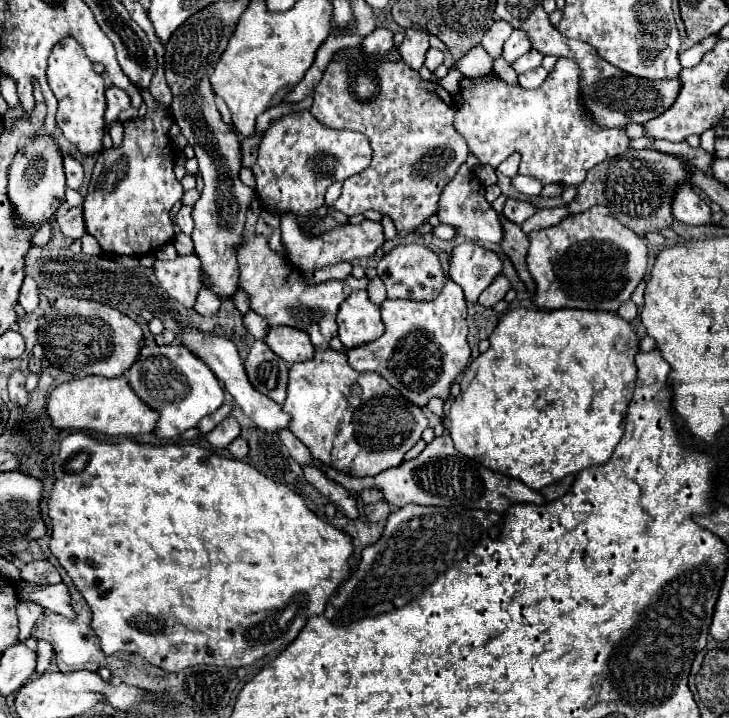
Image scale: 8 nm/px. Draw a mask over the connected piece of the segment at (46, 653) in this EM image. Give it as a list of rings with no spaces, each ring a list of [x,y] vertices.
[[[38,641],[36,653],[38,653],[38,659],[36,659],[36,673],[38,673],[38,675],[42,675],[42,673],[48,669],[50,661],[52,661],[54,649],[52,649],[52,645],[50,645],[48,641]]]

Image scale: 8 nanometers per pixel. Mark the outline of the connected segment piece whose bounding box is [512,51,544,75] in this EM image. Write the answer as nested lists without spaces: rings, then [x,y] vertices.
[[[528,51],[528,53],[522,55],[512,67],[514,67],[514,71],[516,71],[518,75],[522,75],[522,73],[534,69],[534,67],[540,67],[540,65],[542,65],[542,59],[544,59],[544,57],[542,57],[538,51]]]

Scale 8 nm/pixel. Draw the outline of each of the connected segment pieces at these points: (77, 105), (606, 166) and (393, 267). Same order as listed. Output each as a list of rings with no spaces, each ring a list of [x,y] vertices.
[[[64,39],[52,49],[52,55],[48,57],[48,83],[58,99],[56,123],[64,137],[84,157],[98,155],[102,151],[102,137],[106,135],[104,79],[92,69],[92,63],[86,59],[84,49],[74,39]]]
[[[654,149],[626,151],[592,167],[586,179],[578,185],[578,193],[570,201],[568,209],[572,215],[588,211],[594,205],[620,209],[620,223],[634,233],[644,235],[672,225],[672,195],[682,181],[688,181],[688,175],[680,157]]]
[[[398,245],[388,251],[378,267],[378,277],[384,281],[388,299],[434,299],[440,293],[440,283],[444,283],[444,269],[440,267],[438,255],[424,245]]]

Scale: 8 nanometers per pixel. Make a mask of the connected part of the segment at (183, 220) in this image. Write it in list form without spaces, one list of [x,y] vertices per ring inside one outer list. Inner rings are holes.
[[[182,205],[182,209],[178,211],[178,227],[182,229],[182,233],[190,235],[192,233],[192,227],[194,227],[194,221],[192,221],[192,207],[190,205]]]

